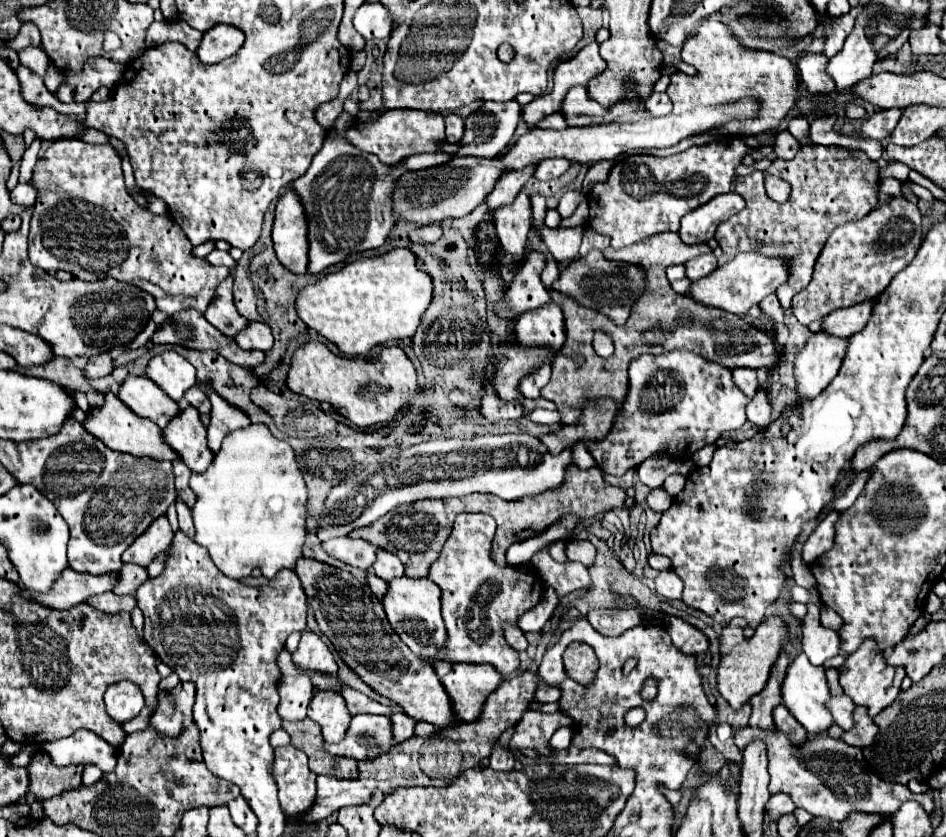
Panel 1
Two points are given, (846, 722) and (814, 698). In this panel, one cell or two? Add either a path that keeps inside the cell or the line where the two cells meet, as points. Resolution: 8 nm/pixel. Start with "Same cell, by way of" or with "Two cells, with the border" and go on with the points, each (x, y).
Two cells, with the border (831, 696), (828, 699), (828, 701), (825, 702), (825, 708), (828, 709), (828, 711), (832, 714), (834, 724)

